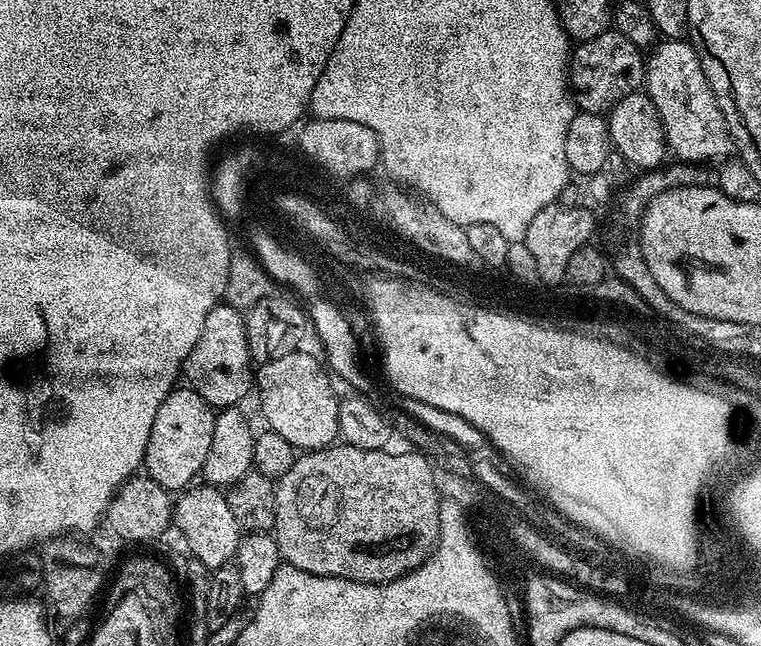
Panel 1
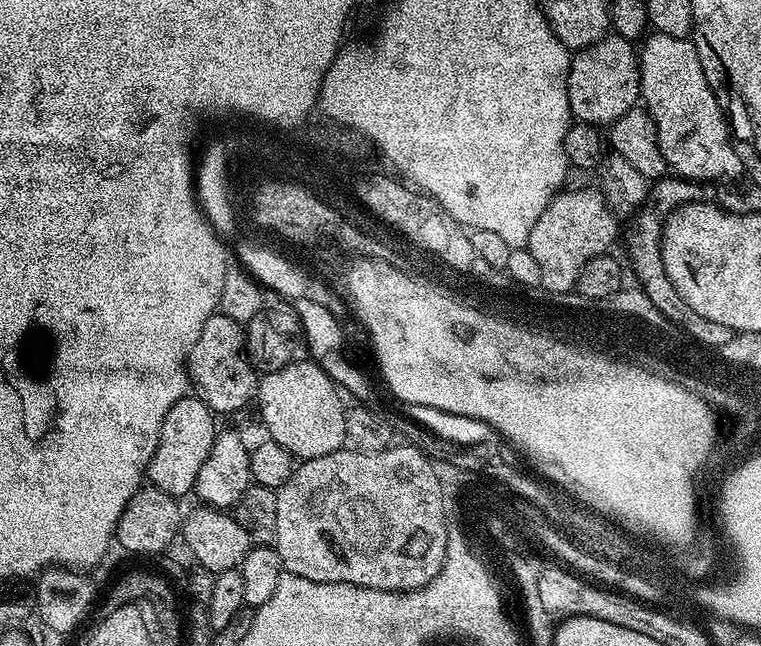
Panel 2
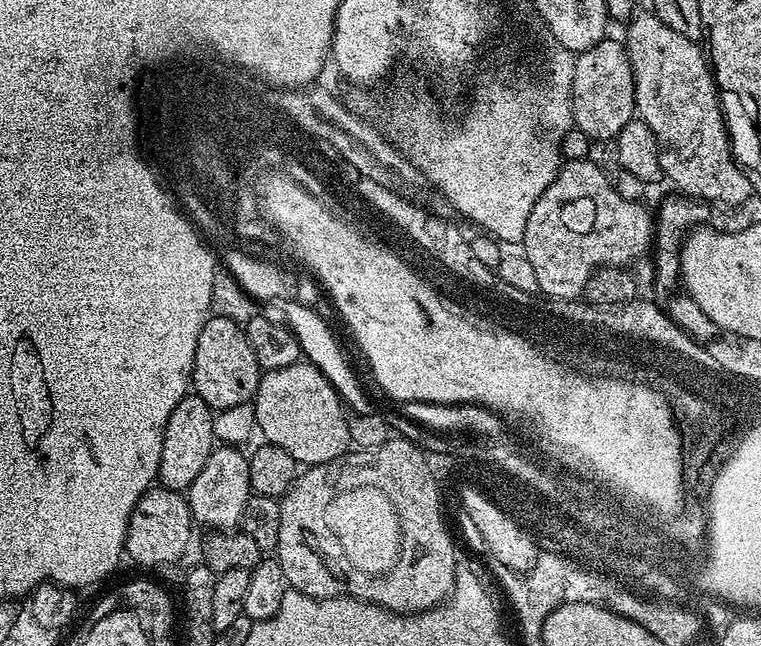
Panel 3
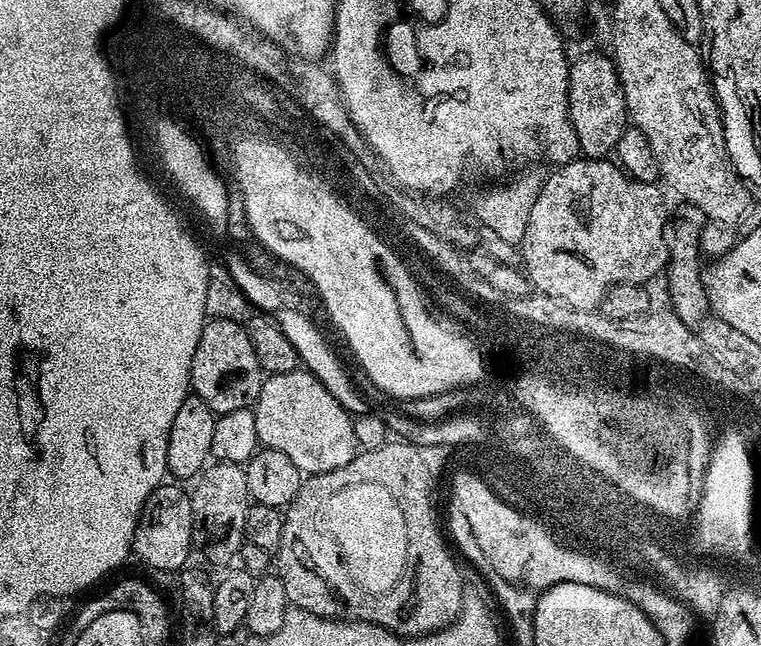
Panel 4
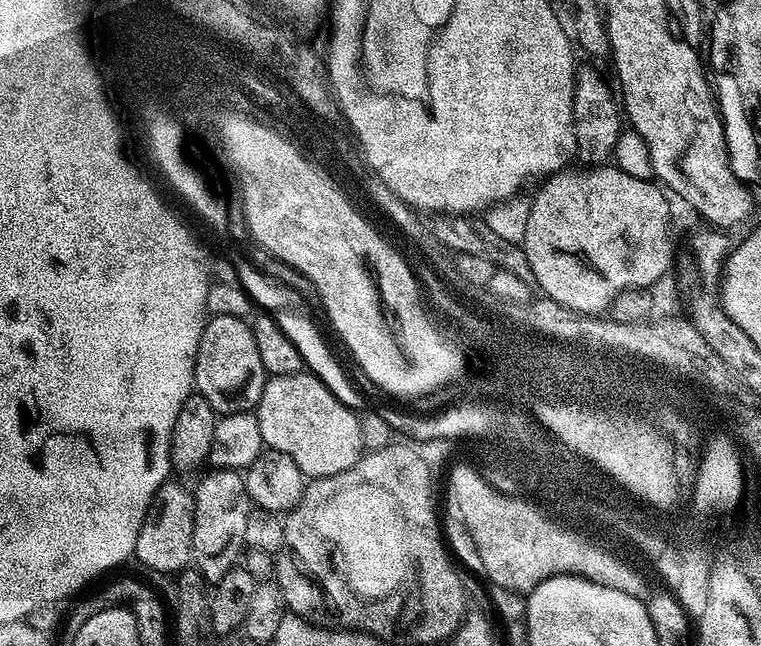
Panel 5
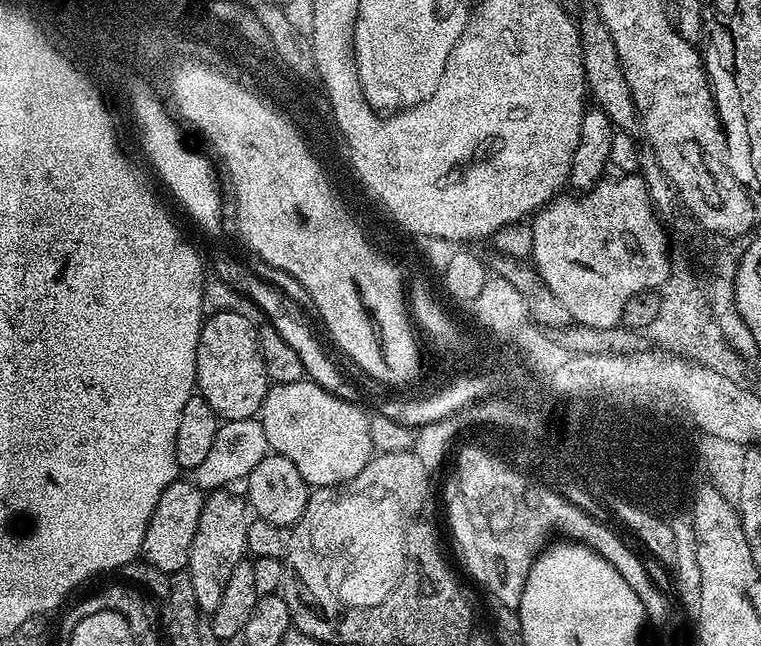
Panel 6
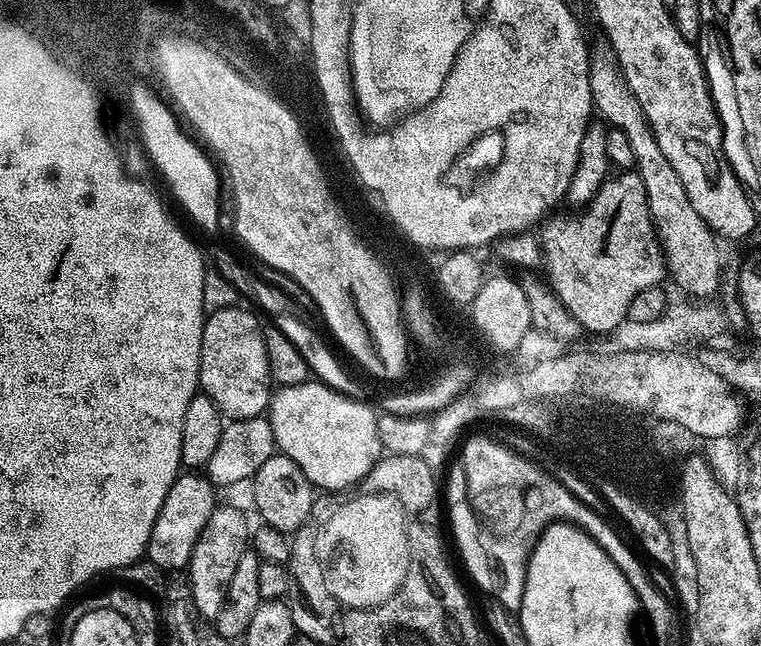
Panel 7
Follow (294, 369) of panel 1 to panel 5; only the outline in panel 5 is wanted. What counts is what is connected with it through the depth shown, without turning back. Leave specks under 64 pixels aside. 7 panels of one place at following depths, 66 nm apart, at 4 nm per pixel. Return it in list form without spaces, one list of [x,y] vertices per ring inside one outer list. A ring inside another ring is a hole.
[[[308,370],[285,376],[268,376],[254,413],[263,443],[273,452],[294,458],[298,470],[302,470],[305,477],[342,474],[342,470],[354,467],[365,451],[360,416],[340,402]]]

